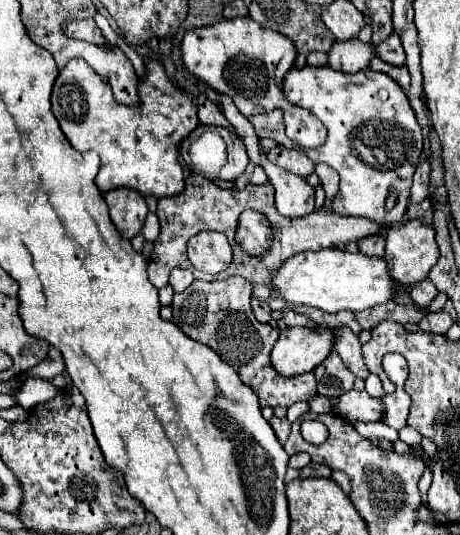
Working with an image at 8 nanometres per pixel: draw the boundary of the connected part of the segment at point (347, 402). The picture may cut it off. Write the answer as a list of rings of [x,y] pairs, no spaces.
[[[348,391],[338,399],[334,413],[346,421],[380,421],[382,403],[376,397],[370,397],[366,391]]]

